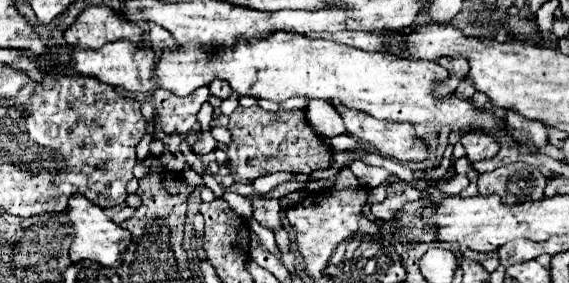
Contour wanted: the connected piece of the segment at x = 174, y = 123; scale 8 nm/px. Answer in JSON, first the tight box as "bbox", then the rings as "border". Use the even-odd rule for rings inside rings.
{"bbox":[152,88,208,134],"border":[[[156,88],[152,94],[152,104],[156,106],[156,120],[166,134],[188,134],[196,124],[196,114],[200,106],[208,100],[208,88],[192,92],[192,96],[180,98],[172,92]]]}

